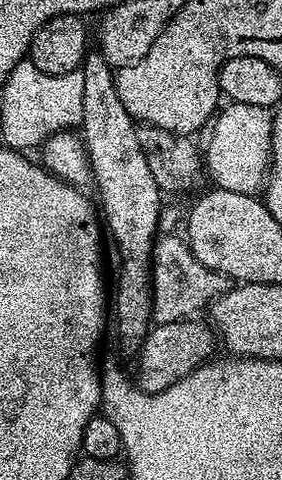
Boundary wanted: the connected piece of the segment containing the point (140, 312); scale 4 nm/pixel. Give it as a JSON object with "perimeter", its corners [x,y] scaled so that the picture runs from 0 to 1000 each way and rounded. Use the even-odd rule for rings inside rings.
{"perimeter":[[[319,106],[291,125],[287,148],[298,156],[298,240],[284,283],[305,300],[330,383],[348,383],[372,475],[387,492],[390,485],[404,492],[418,527],[433,533],[433,554],[418,560],[418,604],[397,610],[397,669],[418,675],[429,723],[475,735],[500,725],[507,706],[539,683],[539,546],[553,496],[567,485],[560,467],[574,460],[582,404],[553,373],[539,373],[525,331],[511,331],[482,254],[454,240],[440,215],[426,215],[404,171],[408,146],[390,142],[358,110]]]}

